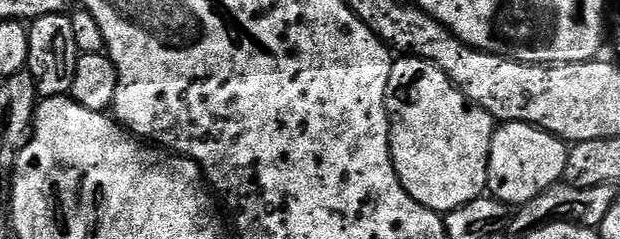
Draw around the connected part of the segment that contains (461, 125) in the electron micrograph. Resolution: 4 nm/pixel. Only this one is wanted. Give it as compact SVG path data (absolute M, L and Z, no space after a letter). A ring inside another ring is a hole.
M395 57L388 76L386 111L390 117L392 164L396 168L396 176L400 176L400 184L404 184L404 192L408 192L416 204L424 204L424 208L445 216L487 193L488 156L496 119L484 112L484 108L470 102L468 96L464 96L464 92L456 88L456 84L452 84L452 80L448 80L440 68L436 68L436 64L423 58Z

